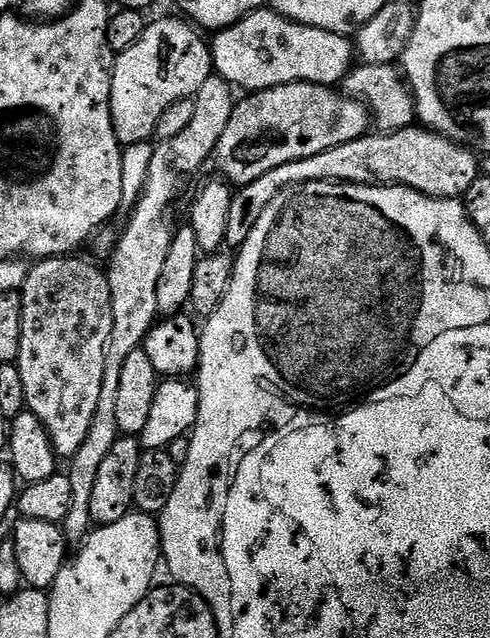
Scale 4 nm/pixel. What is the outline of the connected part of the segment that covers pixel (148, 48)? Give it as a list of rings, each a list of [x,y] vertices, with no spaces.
[[[151,19],[140,42],[117,53],[110,113],[116,138],[123,146],[147,143],[154,136],[164,110],[168,110],[172,102],[193,98],[214,72],[211,45],[202,41],[203,33],[193,23],[182,20]]]

